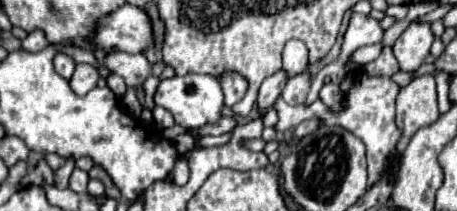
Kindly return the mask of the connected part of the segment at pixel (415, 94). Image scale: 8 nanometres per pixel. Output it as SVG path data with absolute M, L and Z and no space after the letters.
M424 74L414 78L408 86L400 88L396 100L396 126L402 130L396 150L404 152L410 138L422 128L438 120L438 100L436 100L436 82L434 76Z

